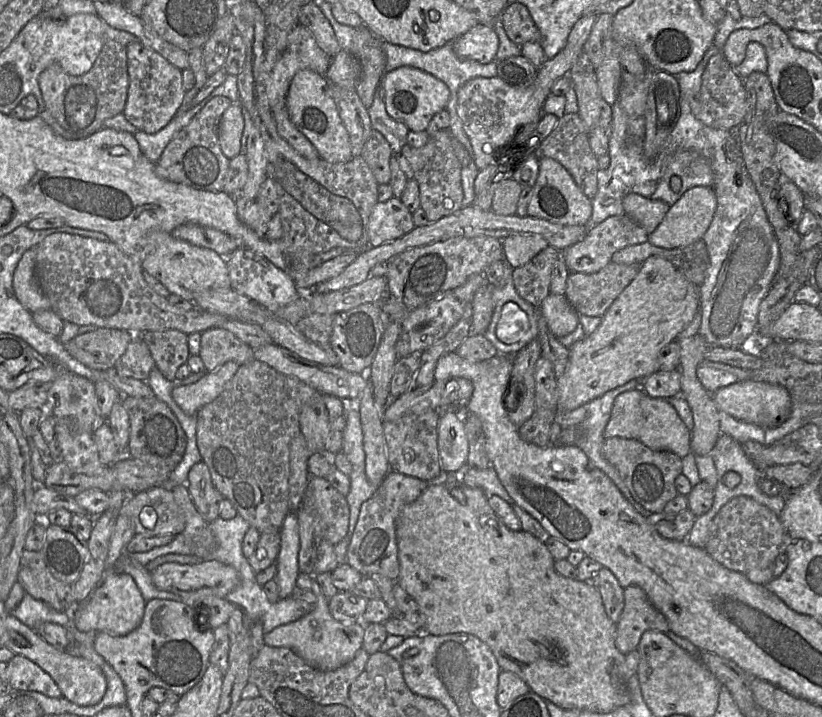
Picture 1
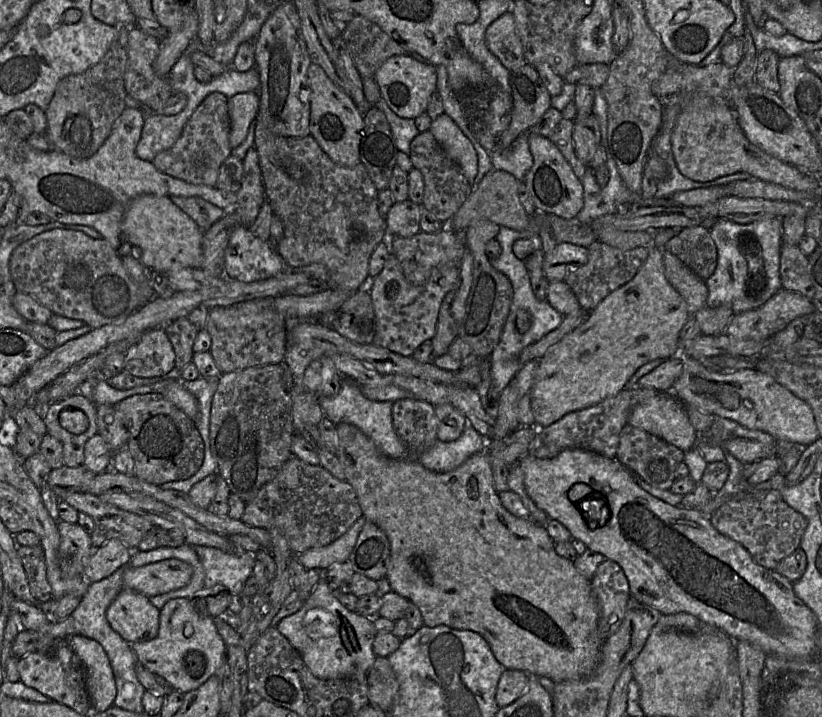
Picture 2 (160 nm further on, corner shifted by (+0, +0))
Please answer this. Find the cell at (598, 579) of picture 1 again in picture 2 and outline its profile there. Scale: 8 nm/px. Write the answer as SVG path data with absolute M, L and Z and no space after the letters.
M603 561L591 579L591 592L598 607L599 635L605 641L619 629L630 600L622 568L614 561Z

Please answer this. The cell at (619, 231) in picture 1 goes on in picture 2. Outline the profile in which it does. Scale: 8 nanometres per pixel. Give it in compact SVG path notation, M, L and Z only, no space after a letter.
M560 243L544 255L544 275L549 282L564 282L568 273L585 265L588 258L588 248L571 243Z

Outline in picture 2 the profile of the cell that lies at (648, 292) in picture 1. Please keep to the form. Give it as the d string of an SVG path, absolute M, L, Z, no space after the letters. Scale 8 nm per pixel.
M650 246L648 257L634 278L610 293L576 329L538 360L530 395L534 426L548 427L568 413L594 406L623 390L641 366L680 354L680 334L688 319L684 299L666 278L662 249Z

